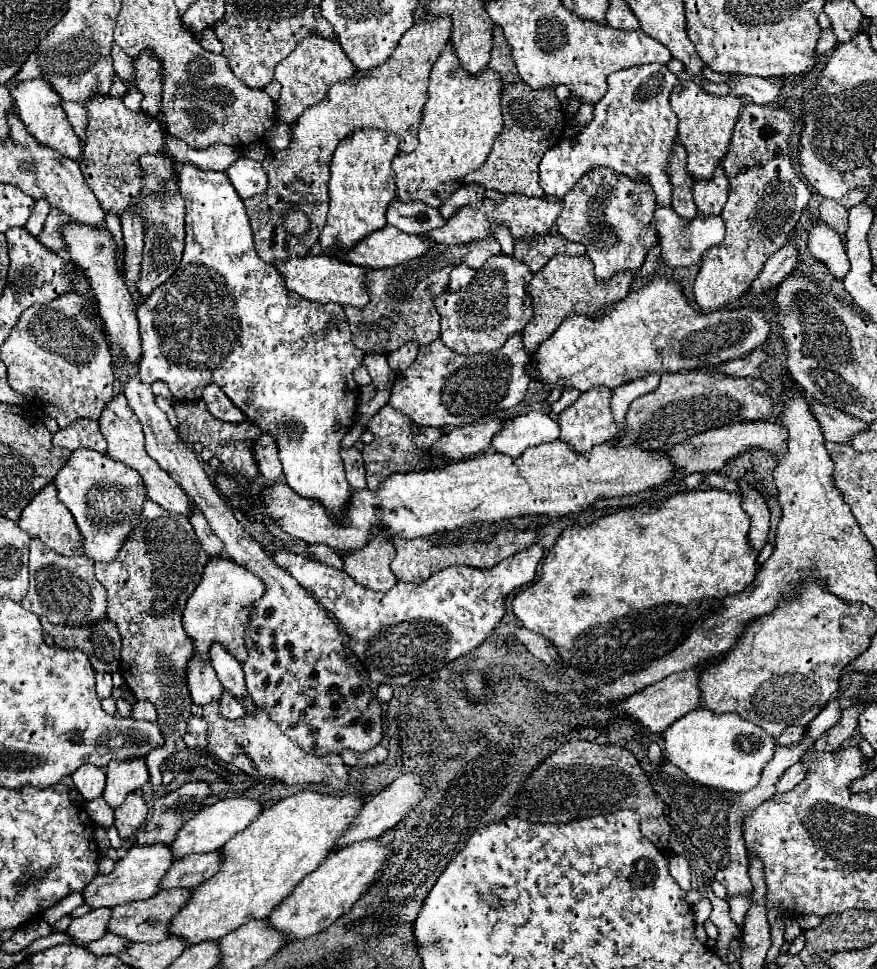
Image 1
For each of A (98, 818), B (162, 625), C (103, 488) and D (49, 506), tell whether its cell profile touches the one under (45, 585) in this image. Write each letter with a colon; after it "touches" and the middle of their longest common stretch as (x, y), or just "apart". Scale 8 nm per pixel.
A: apart
B: touches (104, 588)
C: touches (88, 557)
D: touches (54, 550)

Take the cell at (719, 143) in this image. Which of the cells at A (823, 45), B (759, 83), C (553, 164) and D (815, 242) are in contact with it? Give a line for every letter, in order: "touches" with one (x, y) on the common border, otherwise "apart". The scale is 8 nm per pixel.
A: apart
B: touches (739, 95)
C: touches (674, 111)
D: apart

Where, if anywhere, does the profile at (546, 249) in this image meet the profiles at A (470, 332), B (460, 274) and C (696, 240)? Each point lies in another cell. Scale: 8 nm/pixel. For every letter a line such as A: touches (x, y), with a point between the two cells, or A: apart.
A: touches (524, 264)
B: apart
C: apart

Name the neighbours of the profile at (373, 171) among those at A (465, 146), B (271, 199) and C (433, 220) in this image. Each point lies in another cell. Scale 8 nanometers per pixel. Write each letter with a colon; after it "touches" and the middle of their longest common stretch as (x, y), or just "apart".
A: touches (394, 173)
B: touches (330, 165)
C: touches (386, 210)

